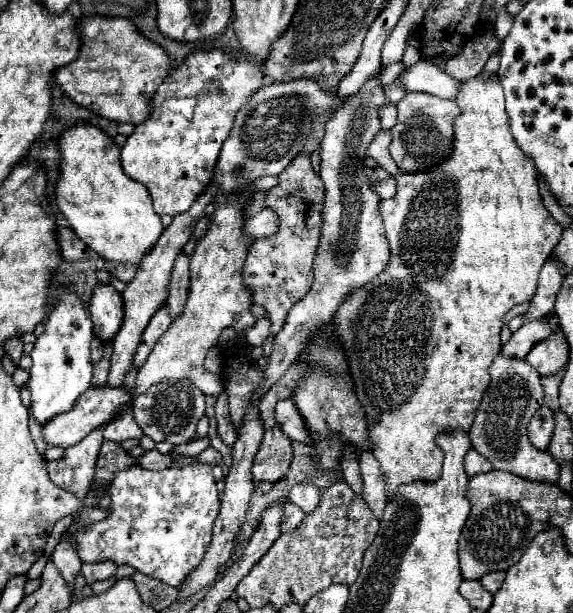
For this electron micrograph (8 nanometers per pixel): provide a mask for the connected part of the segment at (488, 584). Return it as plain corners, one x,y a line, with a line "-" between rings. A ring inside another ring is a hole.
496,571
496,573
490,573
488,577
484,577
484,581
480,581
490,593
496,593
498,589
500,589
500,585
502,585
502,581
506,579
506,573
500,573
500,571

